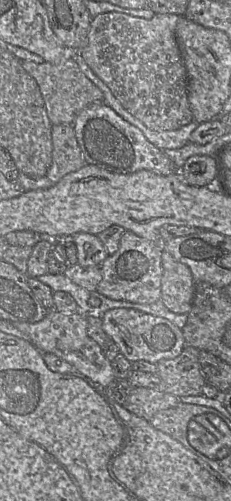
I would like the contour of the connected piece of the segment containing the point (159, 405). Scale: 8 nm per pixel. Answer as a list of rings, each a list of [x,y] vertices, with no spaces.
[[[131,388],[122,405],[130,413],[149,422],[159,411],[177,406],[180,398],[164,391],[150,388]]]

